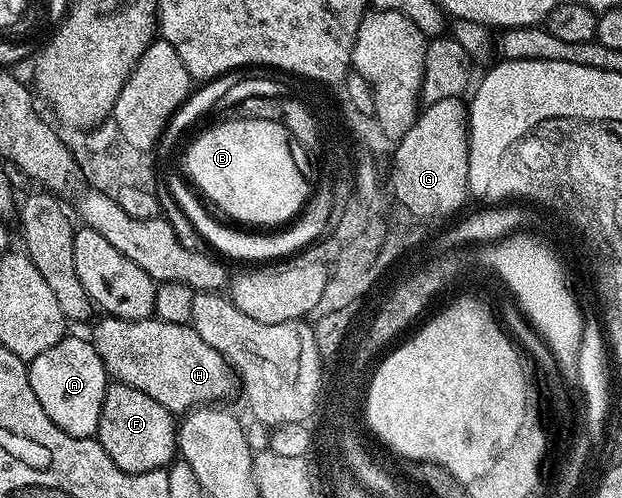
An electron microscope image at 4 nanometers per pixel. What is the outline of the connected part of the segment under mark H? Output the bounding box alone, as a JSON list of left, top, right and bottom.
[91,316,235,415]

